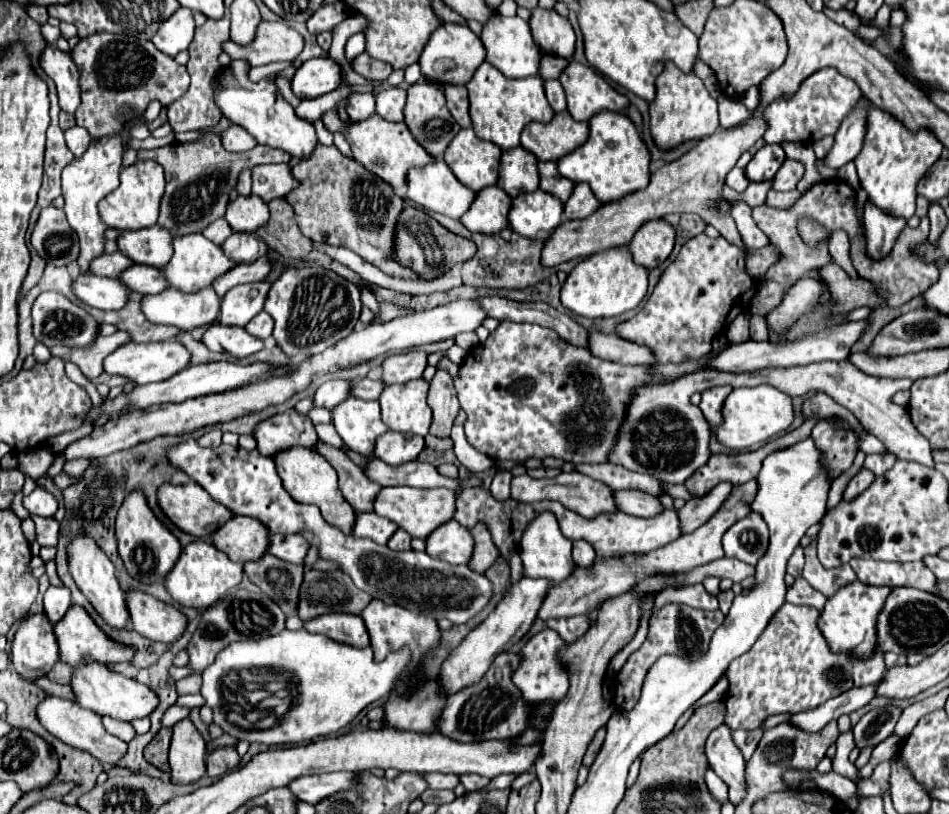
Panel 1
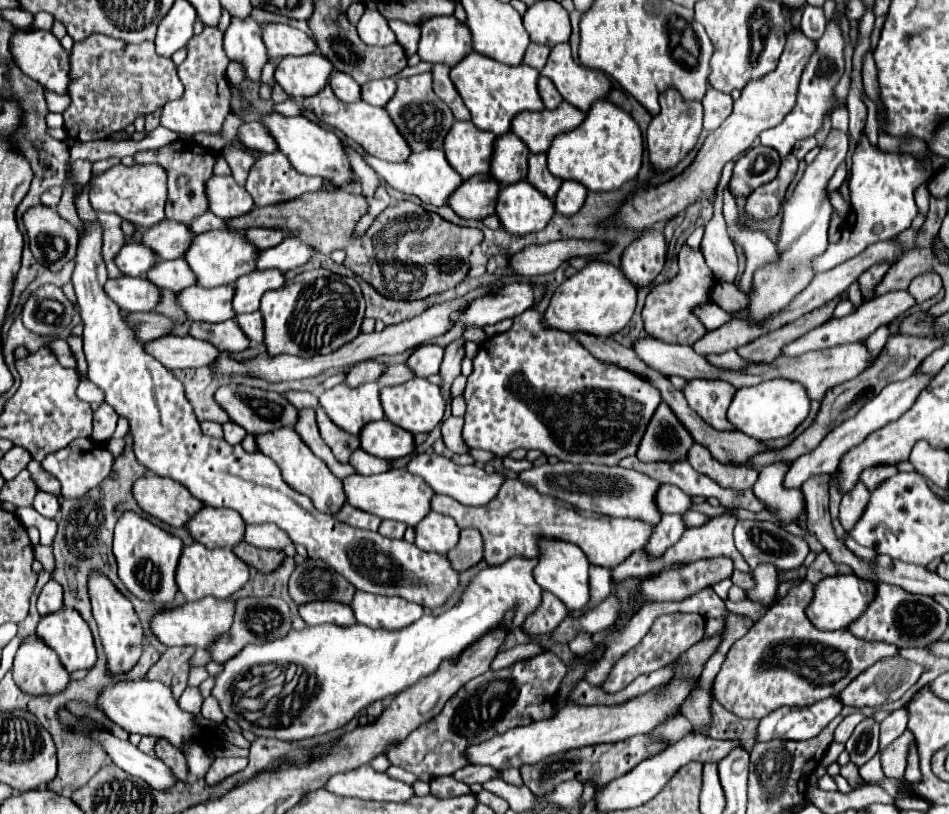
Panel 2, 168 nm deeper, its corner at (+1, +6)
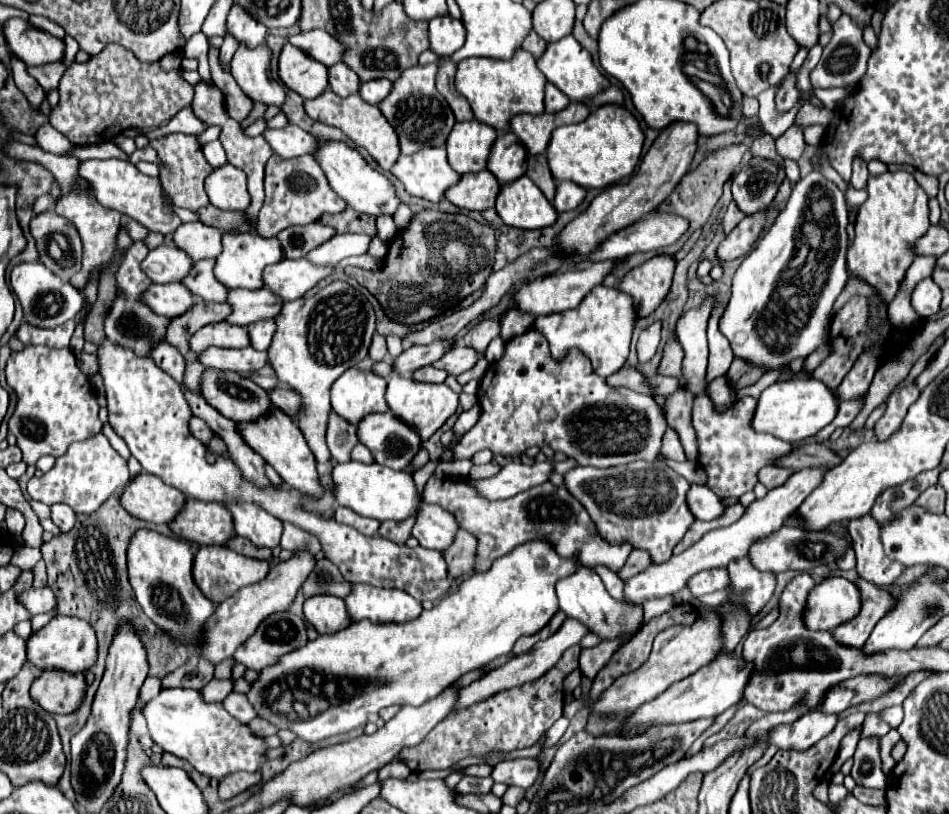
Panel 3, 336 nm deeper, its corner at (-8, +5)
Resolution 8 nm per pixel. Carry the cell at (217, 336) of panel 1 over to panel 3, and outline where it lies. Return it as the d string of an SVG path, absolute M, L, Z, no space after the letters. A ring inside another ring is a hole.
M227 321L219 323L209 323L201 327L191 339L189 339L189 349L197 355L203 353L209 347L223 347L223 349L233 349L233 347L247 347L247 329L231 325Z

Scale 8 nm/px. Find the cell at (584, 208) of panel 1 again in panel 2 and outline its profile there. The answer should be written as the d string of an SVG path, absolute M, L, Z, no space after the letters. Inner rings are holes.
M562 182L562 188L558 190L558 194L554 198L556 210L560 214L564 214L564 216L572 216L582 208L586 196L588 196L588 190L582 184L578 184L578 182Z

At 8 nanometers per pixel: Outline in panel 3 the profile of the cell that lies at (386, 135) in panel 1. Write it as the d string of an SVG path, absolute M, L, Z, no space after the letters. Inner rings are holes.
M323 91L319 97L307 99L303 107L311 119L331 127L339 127L357 147L363 147L379 163L379 167L391 167L399 157L399 139L393 127L383 119L378 106L365 103L363 99L359 99L359 95L339 97L333 91Z

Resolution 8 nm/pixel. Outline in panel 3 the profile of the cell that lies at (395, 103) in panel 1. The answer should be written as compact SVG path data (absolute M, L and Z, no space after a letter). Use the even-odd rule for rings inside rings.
M371 79L371 81L365 81L359 85L359 95L363 101L371 103L371 105L377 105L379 99L385 99L387 97L387 91L391 91L391 81L389 79Z

